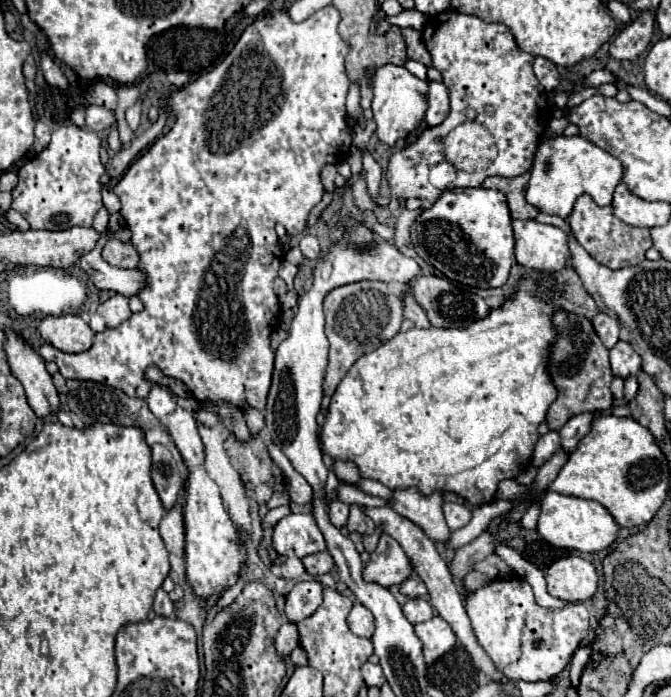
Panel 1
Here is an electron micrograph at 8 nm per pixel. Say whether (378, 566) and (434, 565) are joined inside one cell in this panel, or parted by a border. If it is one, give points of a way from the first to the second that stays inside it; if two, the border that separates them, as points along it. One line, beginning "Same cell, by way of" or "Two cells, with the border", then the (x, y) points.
Two cells, with the border (370, 554), (376, 550), (380, 536), (387, 534), (395, 538), (404, 549), (404, 552), (410, 557), (415, 570), (415, 576)

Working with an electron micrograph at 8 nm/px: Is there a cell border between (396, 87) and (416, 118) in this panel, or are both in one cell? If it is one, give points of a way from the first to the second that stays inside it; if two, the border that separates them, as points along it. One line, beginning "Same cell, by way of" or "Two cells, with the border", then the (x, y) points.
Same cell, by way of (408, 102)

